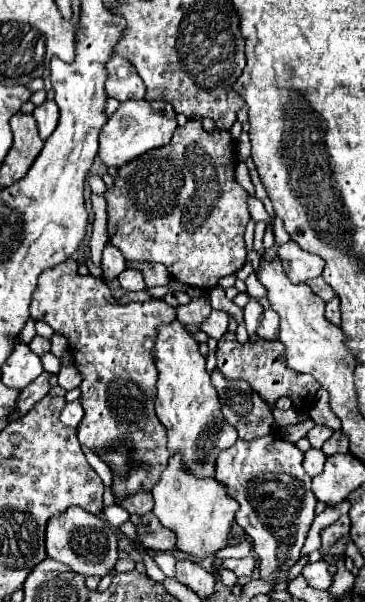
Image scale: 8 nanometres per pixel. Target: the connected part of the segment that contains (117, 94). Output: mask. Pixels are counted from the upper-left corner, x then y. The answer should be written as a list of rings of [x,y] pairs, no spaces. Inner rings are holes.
[[[112,56],[108,60],[108,84],[106,84],[108,96],[116,100],[130,100],[130,98],[144,98],[146,86],[140,80],[140,76],[126,66],[124,60],[118,56]]]

